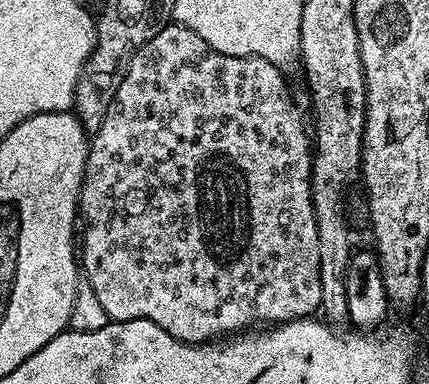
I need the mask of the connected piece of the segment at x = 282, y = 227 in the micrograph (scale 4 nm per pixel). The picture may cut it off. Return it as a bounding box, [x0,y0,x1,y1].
[78,25,320,345]

